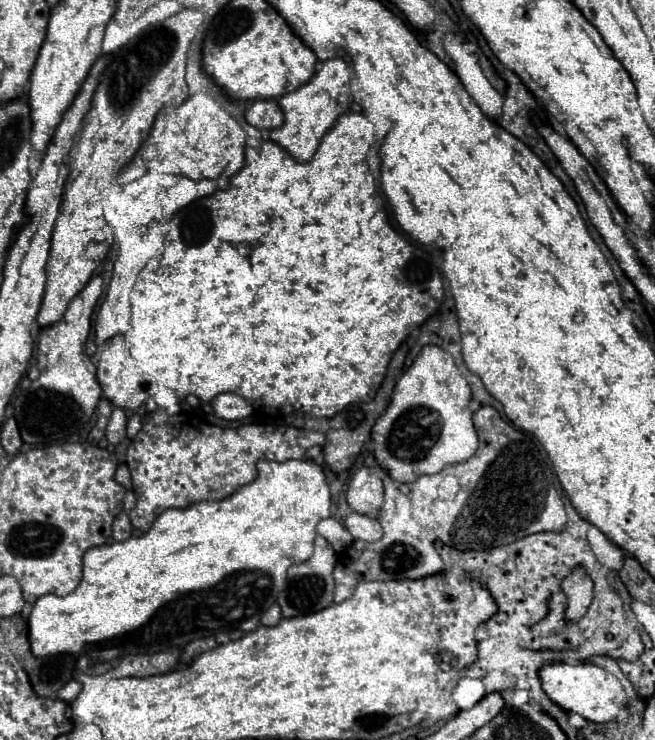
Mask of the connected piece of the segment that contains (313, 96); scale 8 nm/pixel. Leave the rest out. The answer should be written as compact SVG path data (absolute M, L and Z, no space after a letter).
M330 58L326 62L320 62L316 74L306 84L302 84L290 94L284 94L278 100L284 112L284 124L270 132L270 140L284 148L296 162L308 162L314 156L320 138L334 126L337 118L349 109L352 97L350 95L348 64L342 58Z

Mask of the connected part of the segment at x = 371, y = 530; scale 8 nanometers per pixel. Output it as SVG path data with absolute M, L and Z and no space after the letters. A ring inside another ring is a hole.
M352 512L348 514L344 526L348 528L348 532L352 534L354 540L364 540L364 542L376 542L382 538L382 526L376 518Z

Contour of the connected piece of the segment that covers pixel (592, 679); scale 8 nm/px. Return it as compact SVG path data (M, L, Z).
M592 662L546 664L540 668L540 680L542 680L544 692L552 702L556 702L566 712L580 714L590 722L598 722L598 724L610 722L618 716L622 708L626 708L626 692L618 682L618 678Z

